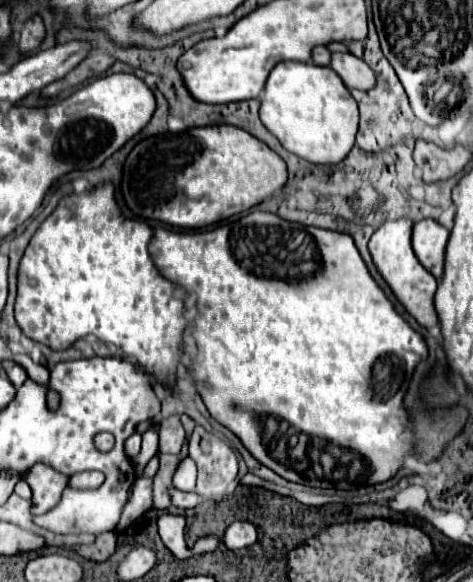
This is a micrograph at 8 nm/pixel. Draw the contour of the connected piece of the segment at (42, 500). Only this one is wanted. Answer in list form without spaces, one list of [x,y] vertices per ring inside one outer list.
[[[34,464],[26,474],[24,480],[32,488],[32,512],[44,514],[54,508],[60,500],[60,492],[68,486],[70,476],[60,474],[48,464]]]

